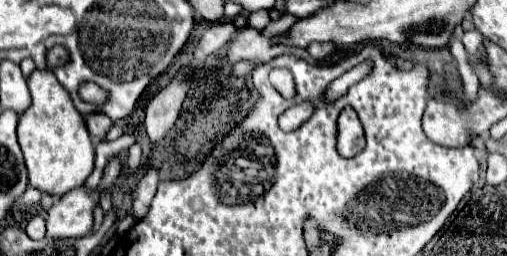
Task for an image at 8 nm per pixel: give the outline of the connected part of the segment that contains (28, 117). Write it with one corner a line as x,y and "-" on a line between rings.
34,69
28,77
32,105
18,117
18,143
22,147
30,185
62,197
64,193
84,185
94,169
94,143
88,135
86,121
76,111
68,91
58,83
50,69

